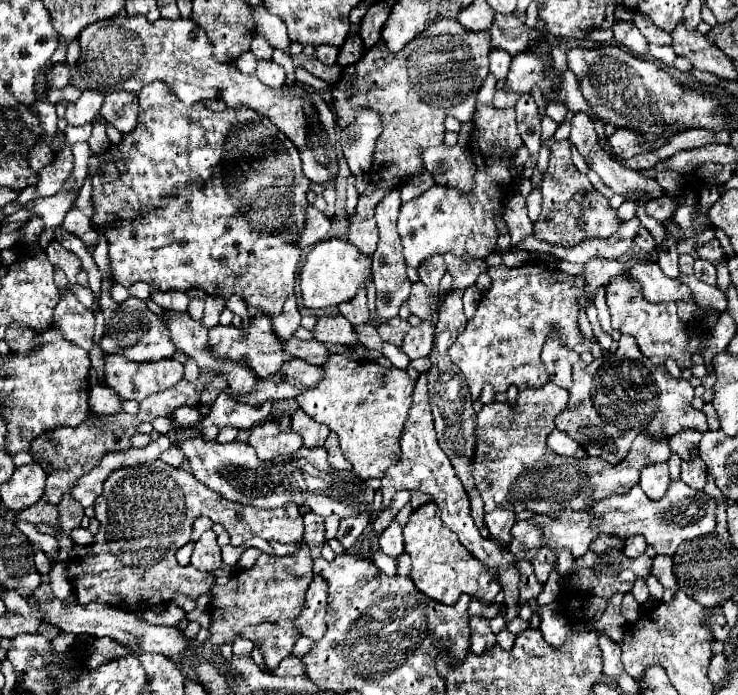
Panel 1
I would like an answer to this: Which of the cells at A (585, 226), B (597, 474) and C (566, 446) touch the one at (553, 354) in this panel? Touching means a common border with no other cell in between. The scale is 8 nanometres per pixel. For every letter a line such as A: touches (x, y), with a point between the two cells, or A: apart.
A: apart
B: touches (558, 385)
C: apart

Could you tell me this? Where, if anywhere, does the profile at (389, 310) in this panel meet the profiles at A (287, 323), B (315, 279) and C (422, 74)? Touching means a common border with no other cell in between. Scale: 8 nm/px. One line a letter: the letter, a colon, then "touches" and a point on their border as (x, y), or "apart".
A: apart
B: touches (370, 267)
C: touches (381, 200)

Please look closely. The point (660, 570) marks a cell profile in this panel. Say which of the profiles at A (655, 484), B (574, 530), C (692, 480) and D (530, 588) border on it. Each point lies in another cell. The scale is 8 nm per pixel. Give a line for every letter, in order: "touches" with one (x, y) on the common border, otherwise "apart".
A: apart
B: touches (664, 554)
C: apart
D: apart

